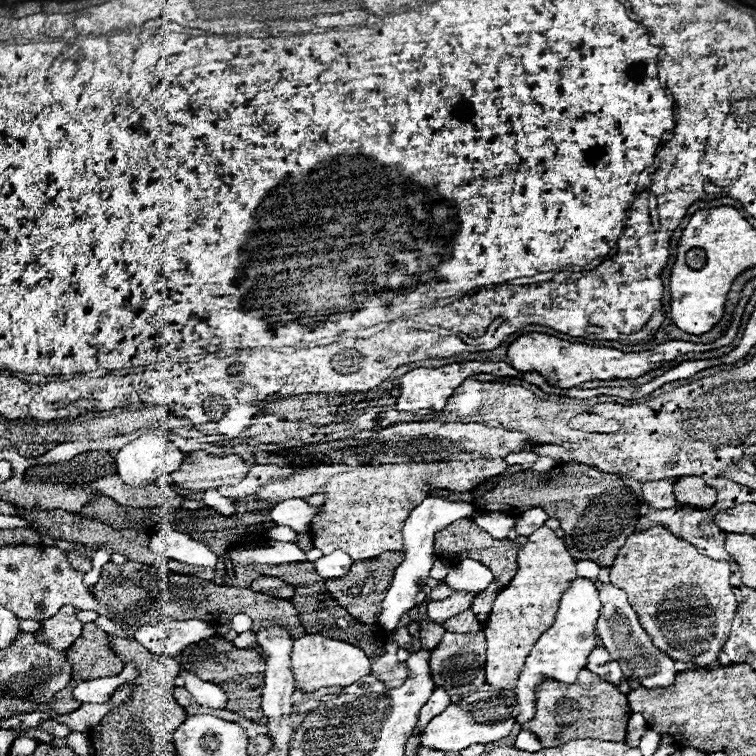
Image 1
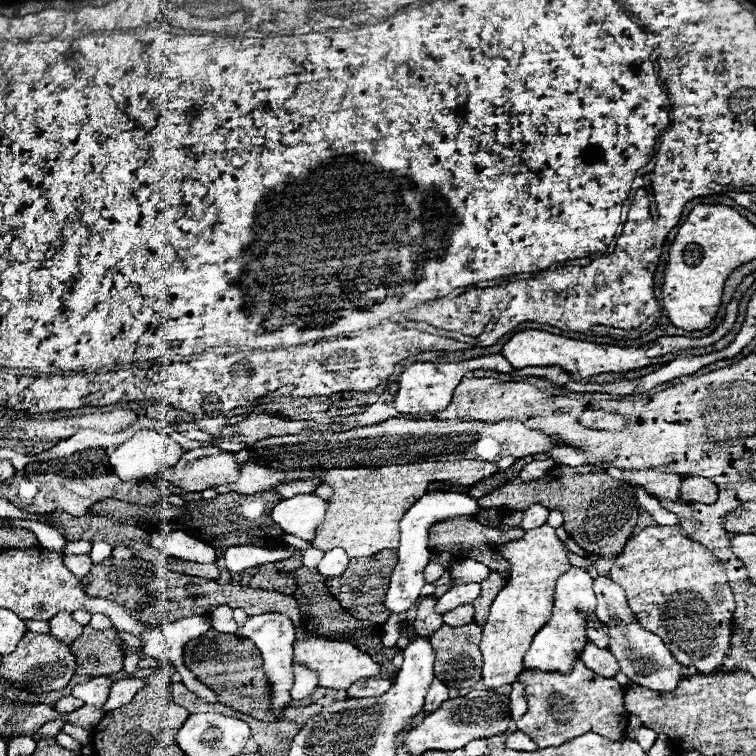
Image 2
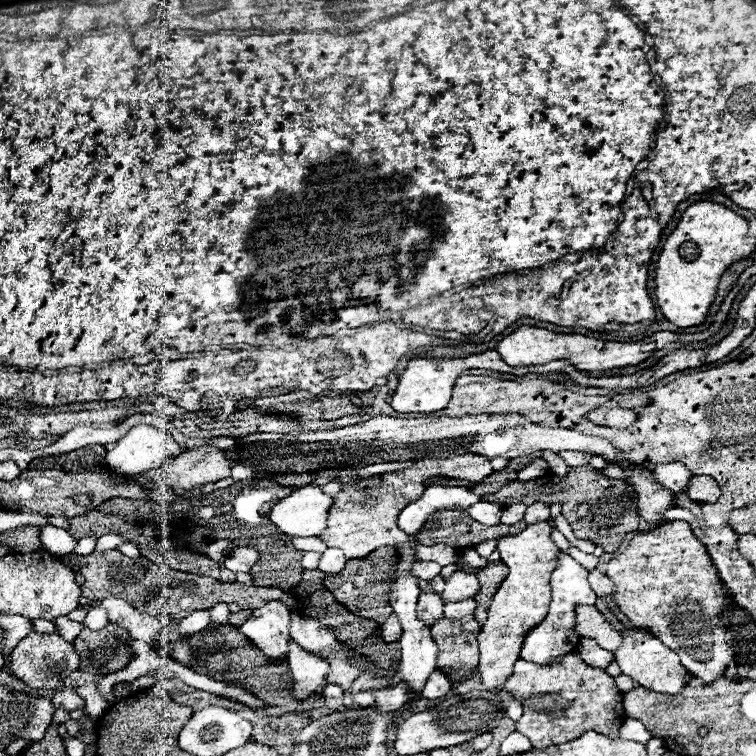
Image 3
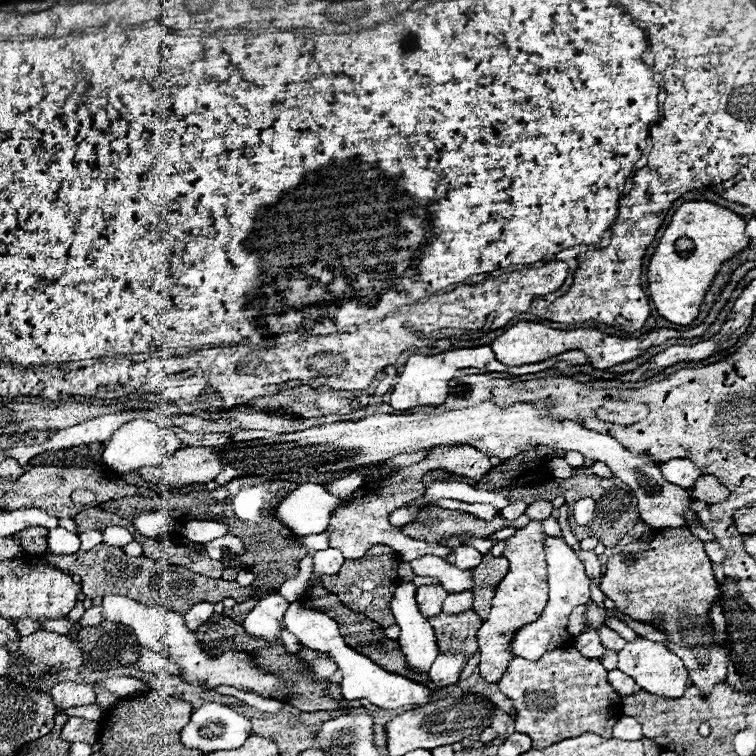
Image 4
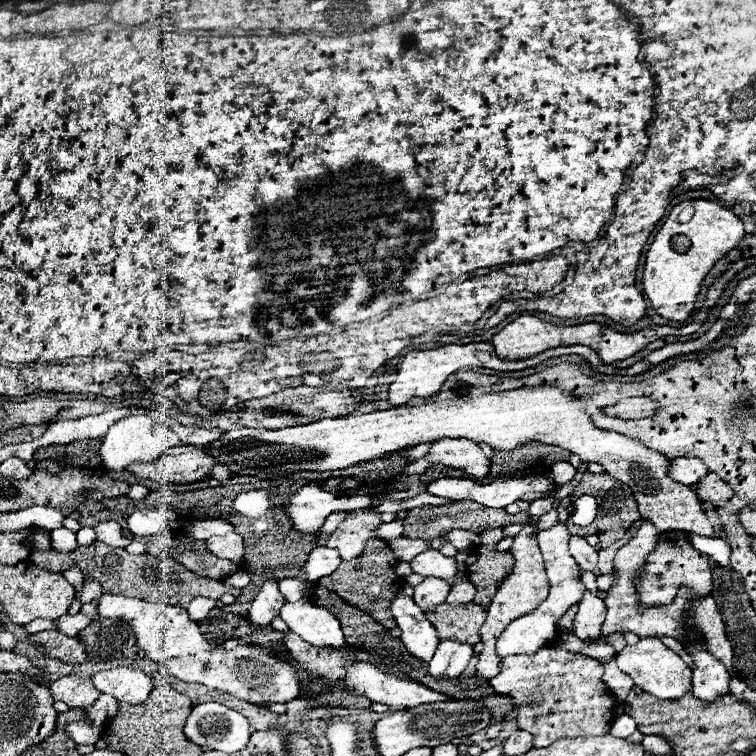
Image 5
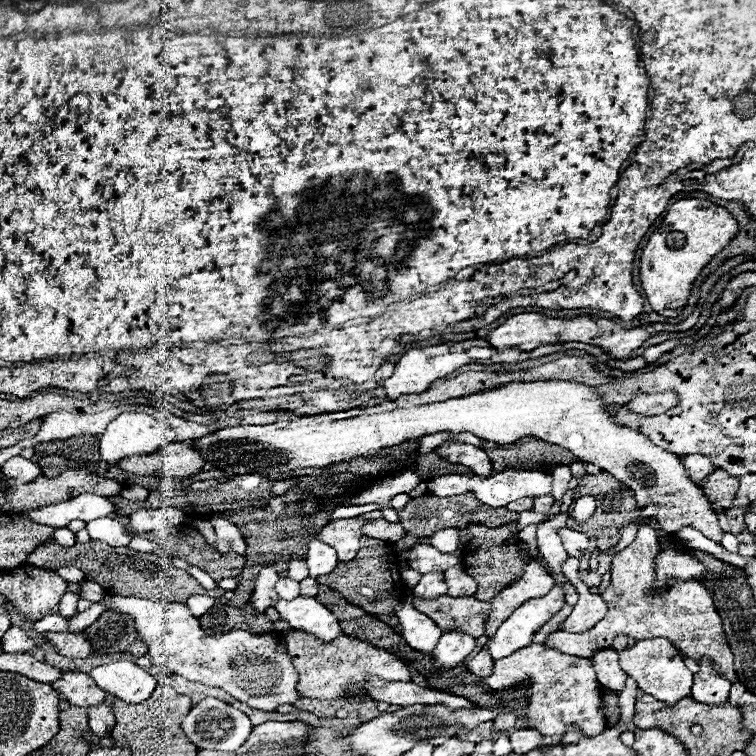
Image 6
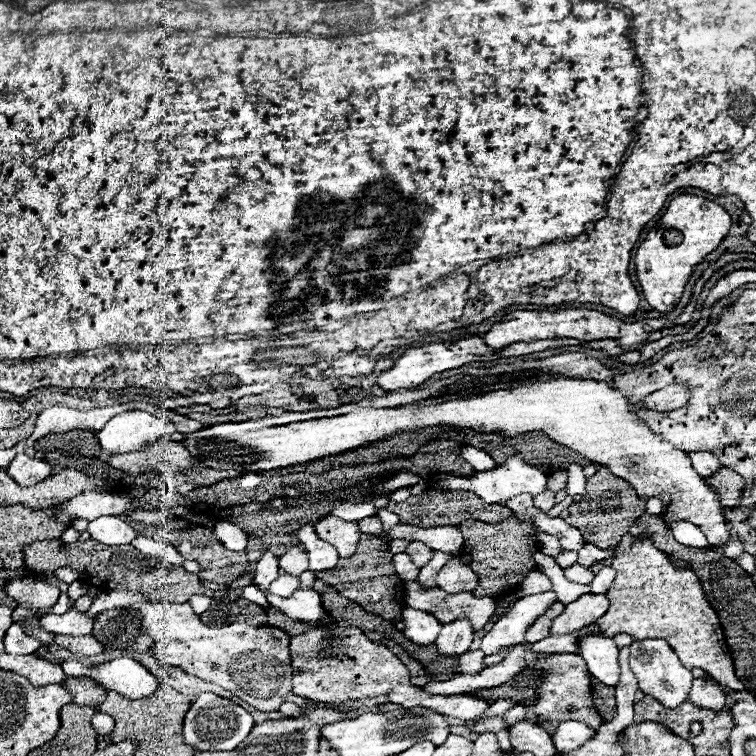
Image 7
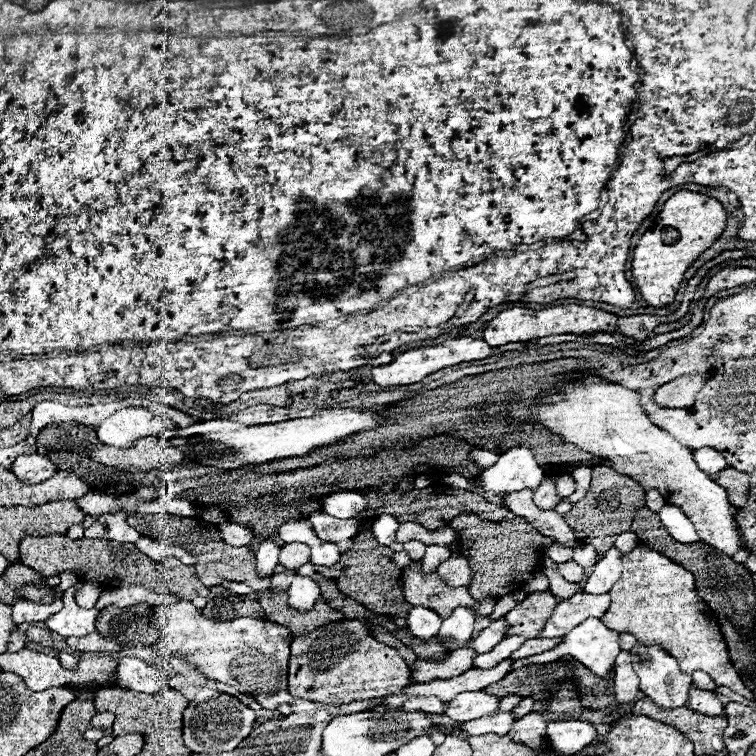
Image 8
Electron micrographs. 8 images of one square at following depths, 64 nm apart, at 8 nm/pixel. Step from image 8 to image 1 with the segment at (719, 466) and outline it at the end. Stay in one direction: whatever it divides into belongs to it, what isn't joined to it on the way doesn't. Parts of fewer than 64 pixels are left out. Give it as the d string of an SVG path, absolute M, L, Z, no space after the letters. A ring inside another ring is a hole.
M672 478L642 482L642 492L644 492L644 498L652 504L654 510L672 508L672 506L678 504L676 498L674 498L674 480Z

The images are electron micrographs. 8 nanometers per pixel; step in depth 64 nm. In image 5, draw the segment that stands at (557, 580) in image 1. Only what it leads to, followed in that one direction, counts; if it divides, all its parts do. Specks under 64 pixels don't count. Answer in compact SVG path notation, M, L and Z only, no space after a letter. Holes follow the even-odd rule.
M528 524L520 534L514 536L514 544L512 544L510 552L512 552L512 556L514 556L514 560L516 560L514 570L512 570L512 574L502 582L500 590L498 590L496 596L492 598L492 602L490 602L490 606L488 606L486 622L482 624L482 630L480 630L484 650L482 650L480 656L478 656L476 672L478 672L478 676L482 676L484 680L496 676L496 670L498 670L498 664L500 664L500 658L496 656L496 638L502 634L504 626L508 626L508 622L512 622L512 620L518 618L520 614L528 614L530 606L538 606L538 604L548 596L548 590L550 590L550 582L548 582L548 576L546 576L546 570L544 570L544 560L542 560L540 548L536 546L536 538L534 538L534 524Z

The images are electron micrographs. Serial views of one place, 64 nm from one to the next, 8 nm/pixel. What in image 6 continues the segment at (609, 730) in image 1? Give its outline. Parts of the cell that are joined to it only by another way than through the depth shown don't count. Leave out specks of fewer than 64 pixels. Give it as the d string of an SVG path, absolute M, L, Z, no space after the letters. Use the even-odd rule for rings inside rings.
M530 644L526 648L512 652L502 660L496 660L492 674L480 678L478 684L484 684L494 690L502 690L526 680L530 680L536 692L528 696L530 704L524 708L524 720L528 728L540 730L540 734L544 736L544 744L548 746L558 744L568 724L580 726L588 736L600 734L600 730L604 730L606 718L602 712L600 682L588 658L560 654L558 650L548 650L542 644Z

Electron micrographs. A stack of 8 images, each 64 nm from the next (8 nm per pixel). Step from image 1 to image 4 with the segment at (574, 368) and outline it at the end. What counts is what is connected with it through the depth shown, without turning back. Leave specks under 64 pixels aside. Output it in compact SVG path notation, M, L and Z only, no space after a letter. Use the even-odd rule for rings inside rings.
M520 320L512 328L508 328L502 336L498 336L492 342L492 350L496 352L496 358L508 366L520 366L520 364L534 364L542 362L550 356L556 356L566 350L584 350L588 356L588 362L594 368L612 368L616 364L624 364L624 346L620 346L618 336L604 334L600 328L576 328L576 330L556 330L540 322Z

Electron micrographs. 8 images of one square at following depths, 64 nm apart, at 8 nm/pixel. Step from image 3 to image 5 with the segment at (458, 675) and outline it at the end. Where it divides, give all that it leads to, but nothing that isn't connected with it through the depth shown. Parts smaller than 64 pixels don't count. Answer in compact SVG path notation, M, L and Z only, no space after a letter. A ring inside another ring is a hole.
M474 602L452 606L438 604L434 610L426 612L428 620L436 626L440 640L444 638L460 638L462 642L480 642L480 626L486 618L486 608L476 606Z

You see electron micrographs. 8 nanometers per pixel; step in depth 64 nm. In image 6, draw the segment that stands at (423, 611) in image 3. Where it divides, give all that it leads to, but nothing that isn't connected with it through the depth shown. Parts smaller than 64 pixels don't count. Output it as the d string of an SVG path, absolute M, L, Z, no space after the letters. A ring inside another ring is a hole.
M440 572L422 574L422 578L414 586L414 590L422 598L436 598L436 594L446 594L446 586L444 586L444 580L440 578Z

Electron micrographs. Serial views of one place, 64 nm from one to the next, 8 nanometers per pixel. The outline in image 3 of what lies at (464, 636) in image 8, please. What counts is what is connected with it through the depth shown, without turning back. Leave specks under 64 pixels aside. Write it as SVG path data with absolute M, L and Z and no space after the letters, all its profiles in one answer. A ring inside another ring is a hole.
M434 670L428 676L428 682L426 682L424 690L422 690L422 696L428 698L428 700L434 700L434 698L440 698L440 696L446 696L446 692L450 688L452 688L450 676L444 670Z

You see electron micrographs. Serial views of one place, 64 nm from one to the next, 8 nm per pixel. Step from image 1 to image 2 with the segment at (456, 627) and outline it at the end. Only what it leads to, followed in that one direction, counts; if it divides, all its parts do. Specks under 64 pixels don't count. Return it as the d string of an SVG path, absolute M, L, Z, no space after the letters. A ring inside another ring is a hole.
M472 604L458 606L458 608L448 610L444 614L444 624L448 624L448 626L462 626L464 622L472 622L472 620L474 620L474 606Z

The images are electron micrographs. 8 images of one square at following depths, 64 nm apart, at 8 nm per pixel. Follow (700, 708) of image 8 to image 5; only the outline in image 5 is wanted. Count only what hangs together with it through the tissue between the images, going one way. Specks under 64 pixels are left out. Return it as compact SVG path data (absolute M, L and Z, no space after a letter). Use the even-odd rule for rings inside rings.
M692 642L686 652L694 660L694 674L692 674L692 692L696 698L704 702L714 702L720 696L728 694L730 674L724 670L722 662L712 658L698 642Z

